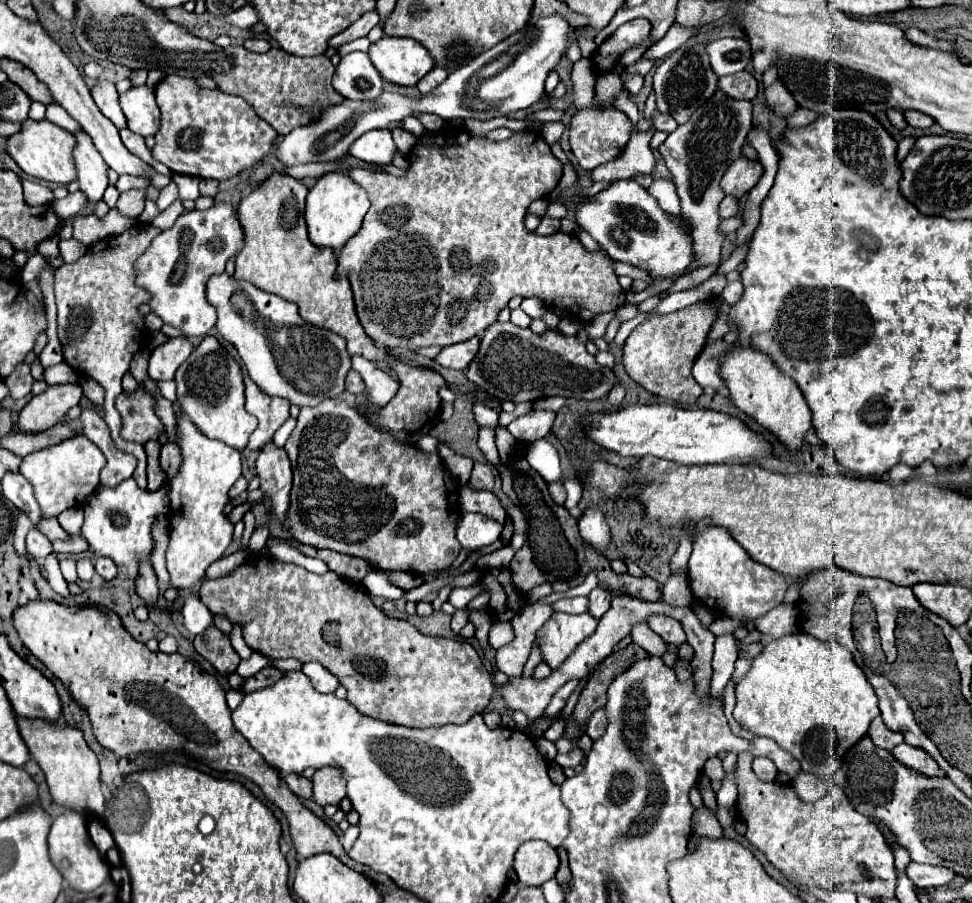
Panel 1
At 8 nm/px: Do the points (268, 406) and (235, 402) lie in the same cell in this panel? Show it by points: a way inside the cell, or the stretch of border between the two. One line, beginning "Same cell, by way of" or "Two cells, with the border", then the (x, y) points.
Two cells, with the border (244, 380), (245, 409), (258, 420), (257, 428), (249, 437), (247, 448)

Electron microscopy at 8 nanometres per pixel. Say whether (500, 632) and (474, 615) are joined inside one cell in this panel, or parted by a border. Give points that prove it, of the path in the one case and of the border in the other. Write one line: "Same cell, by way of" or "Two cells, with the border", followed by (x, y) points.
Two cells, with the border (492, 621), (491, 630), (489, 631), (489, 645), (491, 645), (493, 649)

